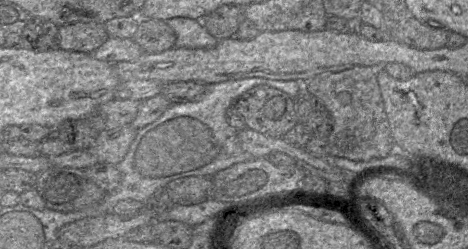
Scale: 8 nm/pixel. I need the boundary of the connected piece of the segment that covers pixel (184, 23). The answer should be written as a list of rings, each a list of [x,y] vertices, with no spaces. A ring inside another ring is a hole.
[[[175,17],[165,21],[175,32],[177,48],[212,48],[218,39],[212,36],[200,21]]]

